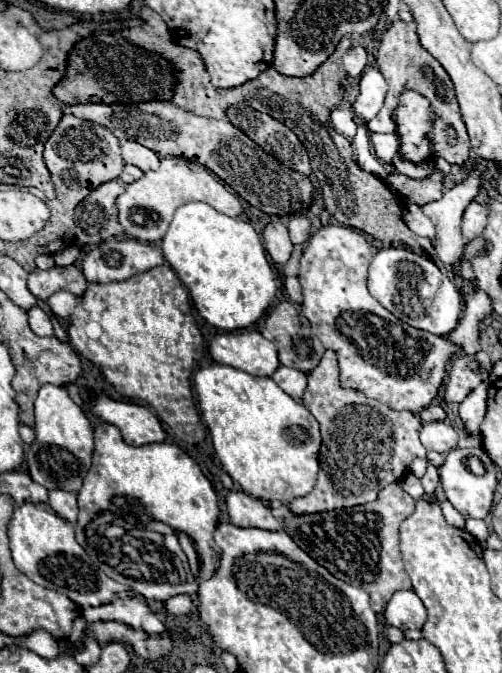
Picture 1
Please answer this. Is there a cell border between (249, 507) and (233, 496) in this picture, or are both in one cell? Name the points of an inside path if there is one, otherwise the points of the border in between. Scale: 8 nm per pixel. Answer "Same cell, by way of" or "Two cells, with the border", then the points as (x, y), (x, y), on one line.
Same cell, by way of (241, 510)

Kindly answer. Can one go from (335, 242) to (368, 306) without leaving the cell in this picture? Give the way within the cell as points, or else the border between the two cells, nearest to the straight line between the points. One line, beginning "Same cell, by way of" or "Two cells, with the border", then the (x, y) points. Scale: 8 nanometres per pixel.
Same cell, by way of (360, 273), (367, 305)

